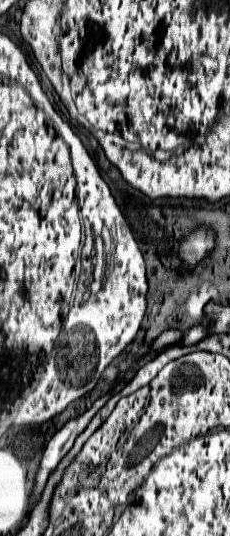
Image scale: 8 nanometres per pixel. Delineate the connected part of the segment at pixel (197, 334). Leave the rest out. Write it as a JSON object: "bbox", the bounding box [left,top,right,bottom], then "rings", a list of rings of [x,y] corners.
{"bbox":[181,325,209,345],"rings":[[[199,325],[199,327],[193,327],[193,329],[189,329],[189,333],[185,335],[185,339],[181,341],[181,345],[193,345],[193,343],[197,343],[197,341],[201,341],[203,337],[207,337],[209,333],[205,333],[207,329],[205,329],[205,325]]]}

